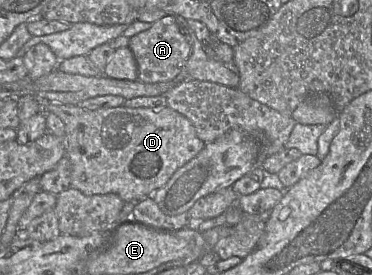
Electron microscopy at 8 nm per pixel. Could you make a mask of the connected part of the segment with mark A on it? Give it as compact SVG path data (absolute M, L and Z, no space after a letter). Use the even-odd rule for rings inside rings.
M166 16L151 23L150 28L130 37L128 48L136 60L138 80L145 83L172 81L183 71L191 54L187 25L180 25L174 17Z

